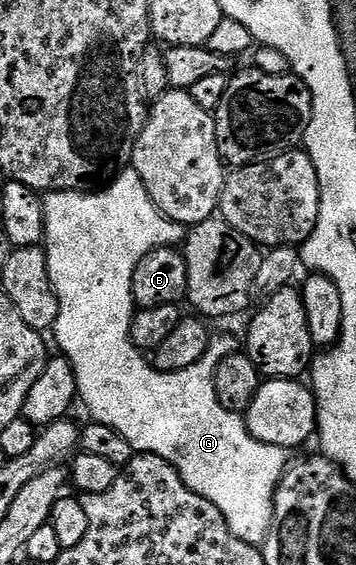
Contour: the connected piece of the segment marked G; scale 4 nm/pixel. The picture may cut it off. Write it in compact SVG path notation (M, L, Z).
M133 168L123 170L97 192L55 190L47 193L42 203L48 272L60 300L60 316L52 337L58 341L62 349L59 351L76 372L81 405L86 405L93 421L116 428L116 432L120 432L120 436L124 436L137 453L155 454L168 460L168 464L178 470L189 490L211 502L221 512L230 531L250 546L261 547L272 524L274 494L286 472L288 451L282 446L269 446L253 438L246 427L245 417L228 412L220 400L216 400L214 373L224 356L239 353L239 339L237 342L234 338L211 337L208 352L204 352L197 366L167 374L157 370L153 361L143 351L137 350L130 339L130 321L136 313L132 296L132 276L136 272L136 264L140 264L140 260L144 260L144 256L157 246L177 247L183 241L184 227L159 212Z

